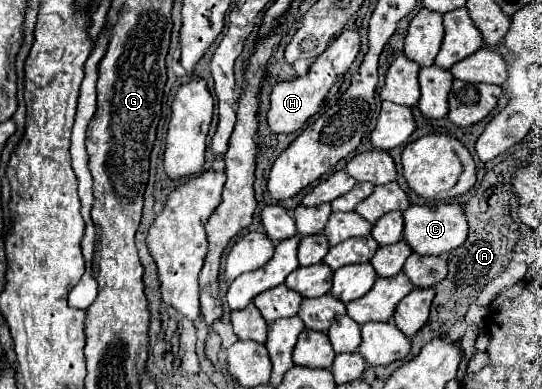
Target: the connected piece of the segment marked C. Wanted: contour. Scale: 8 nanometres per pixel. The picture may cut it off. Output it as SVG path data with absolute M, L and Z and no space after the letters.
M434 202L434 204L412 204L404 212L404 240L412 246L414 252L426 256L440 256L452 252L456 246L464 244L468 236L468 222L464 216L464 208L460 204Z

